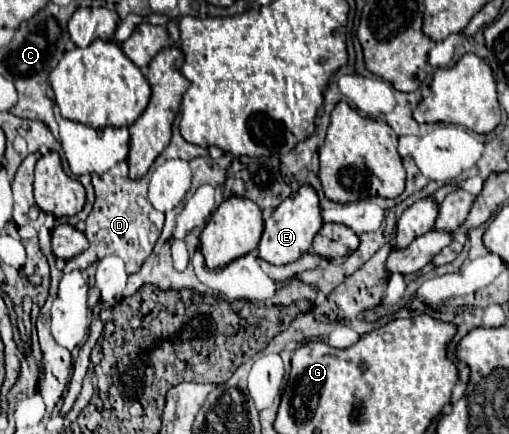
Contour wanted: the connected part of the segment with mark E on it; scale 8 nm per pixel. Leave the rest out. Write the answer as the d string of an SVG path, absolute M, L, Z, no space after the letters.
M301 186L297 194L285 198L273 212L273 216L265 222L265 230L259 242L259 258L281 266L295 262L303 254L309 252L311 242L315 234L321 230L323 218L321 218L321 208L319 208L319 196L311 186Z

